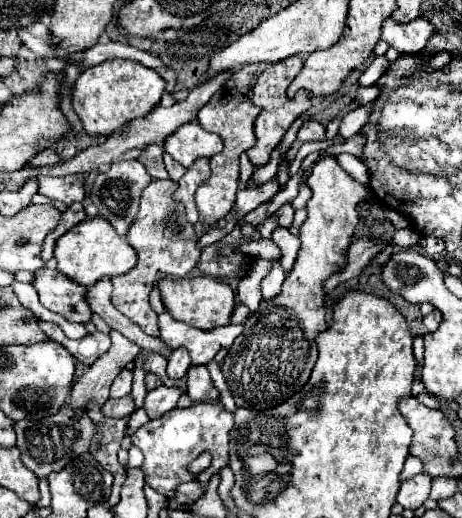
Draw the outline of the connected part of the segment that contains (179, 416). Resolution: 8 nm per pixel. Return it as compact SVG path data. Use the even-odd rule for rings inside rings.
M198 402L190 408L174 408L158 420L150 420L138 428L132 436L132 444L144 452L142 470L146 474L146 484L164 496L172 496L176 484L198 478L200 484L208 484L210 476L228 464L228 434L234 426L234 414L224 410L218 402ZM202 452L212 456L212 464L200 472L192 474L188 470L190 462L196 460Z

